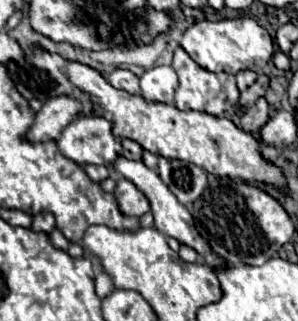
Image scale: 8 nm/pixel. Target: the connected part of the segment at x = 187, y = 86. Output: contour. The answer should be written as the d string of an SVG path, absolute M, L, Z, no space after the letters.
M184 48L174 50L172 68L176 70L178 80L180 80L180 86L176 90L176 108L178 110L198 110L198 112L206 112L212 116L222 116L226 112L226 108L234 106L236 98L240 96L240 92L236 88L236 80L232 74L226 74L226 72L214 74L214 72L204 70L184 52Z

